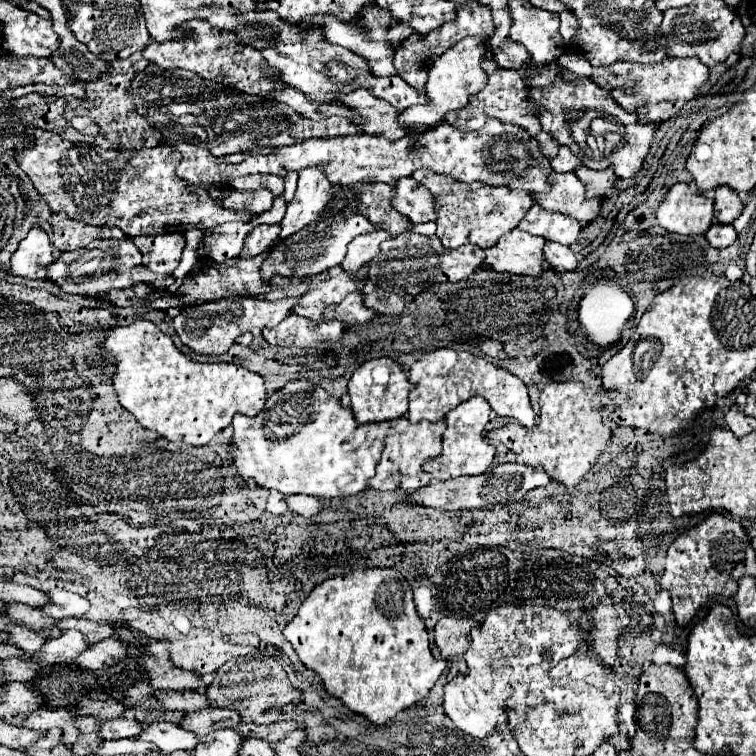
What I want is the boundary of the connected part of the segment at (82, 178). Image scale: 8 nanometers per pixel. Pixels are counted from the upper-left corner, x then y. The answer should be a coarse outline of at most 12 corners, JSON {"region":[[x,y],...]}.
{"region":[[42,132],[16,150],[52,212],[128,236],[252,222],[128,154]]}

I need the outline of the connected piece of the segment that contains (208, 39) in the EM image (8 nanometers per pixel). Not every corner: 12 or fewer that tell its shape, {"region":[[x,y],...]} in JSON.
{"region":[[188,20],[144,58],[260,96],[260,50]]}

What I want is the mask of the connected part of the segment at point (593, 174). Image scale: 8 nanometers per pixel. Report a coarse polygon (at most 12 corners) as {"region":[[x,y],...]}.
{"region":[[582,166],[576,176],[588,198],[604,198],[616,184],[612,168],[598,172]]}

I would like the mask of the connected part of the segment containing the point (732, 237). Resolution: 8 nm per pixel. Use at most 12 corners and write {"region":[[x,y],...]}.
{"region":[[712,226],[706,240],[714,248],[728,248],[736,242],[734,226]]}

